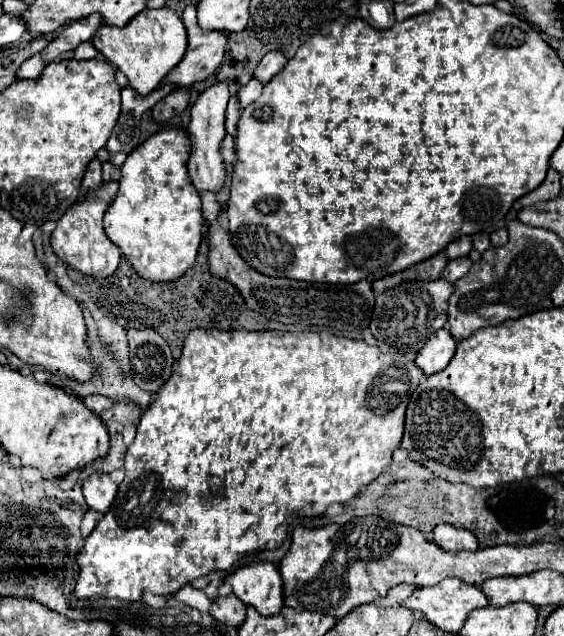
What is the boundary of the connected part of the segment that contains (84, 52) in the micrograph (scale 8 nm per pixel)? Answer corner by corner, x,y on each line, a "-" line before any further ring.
86,41
86,43
80,43
80,47
76,47
74,49
74,59
94,59
96,57
96,49
94,49
94,45
90,43
90,41

